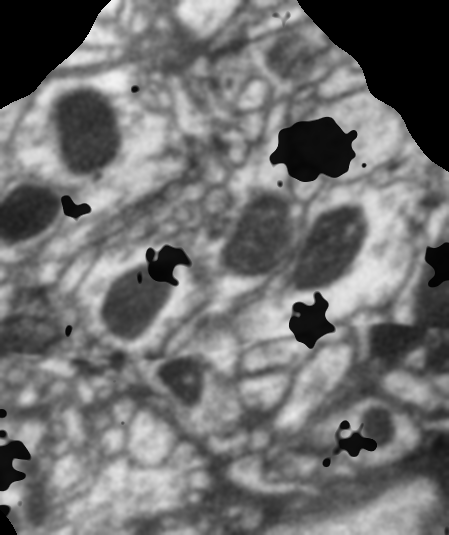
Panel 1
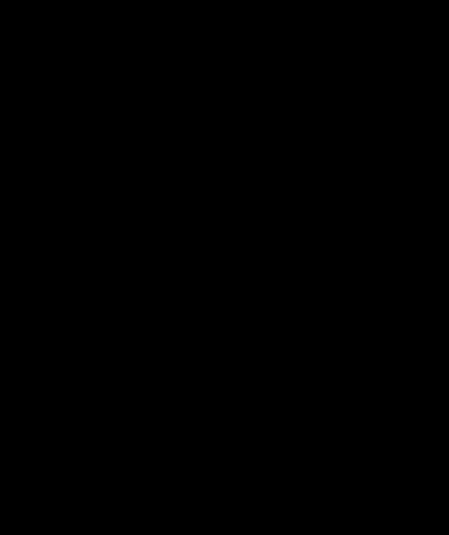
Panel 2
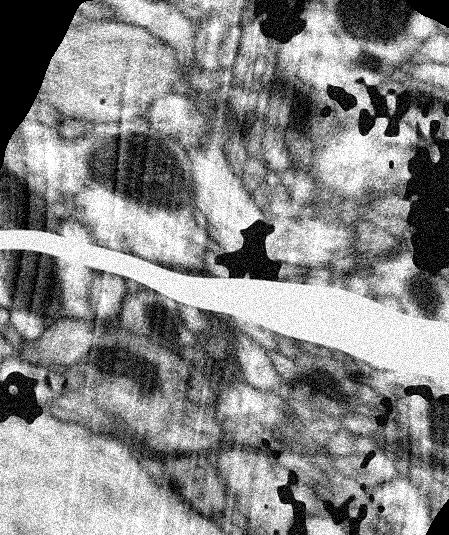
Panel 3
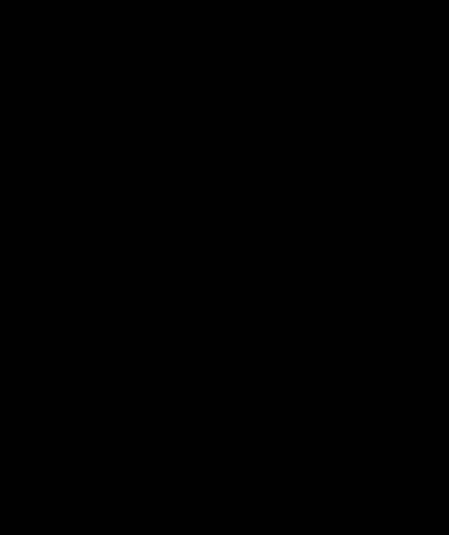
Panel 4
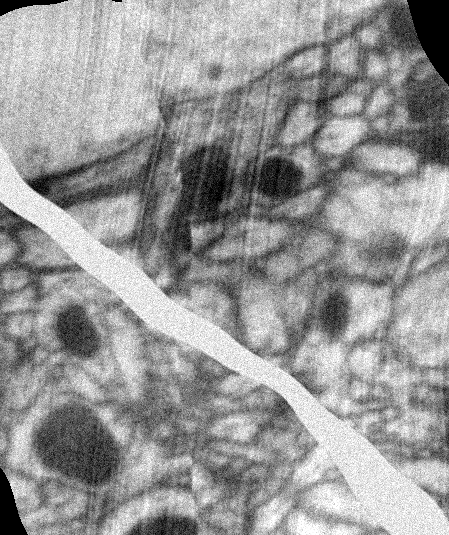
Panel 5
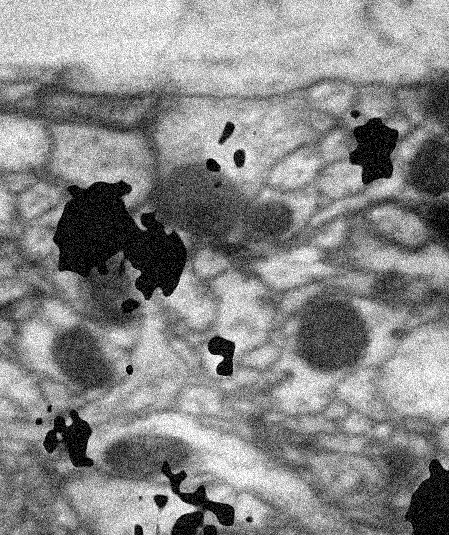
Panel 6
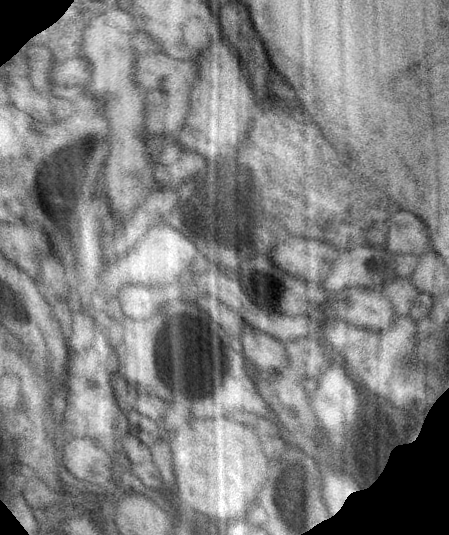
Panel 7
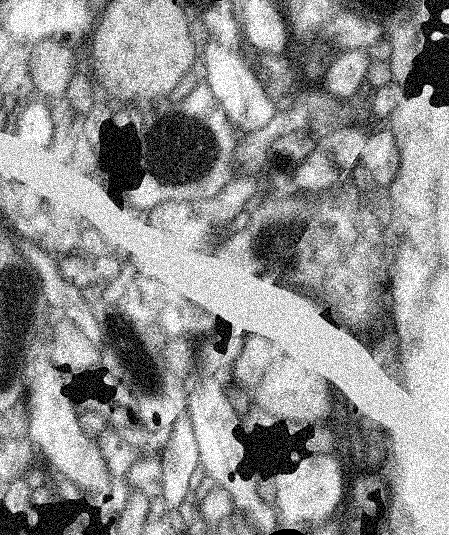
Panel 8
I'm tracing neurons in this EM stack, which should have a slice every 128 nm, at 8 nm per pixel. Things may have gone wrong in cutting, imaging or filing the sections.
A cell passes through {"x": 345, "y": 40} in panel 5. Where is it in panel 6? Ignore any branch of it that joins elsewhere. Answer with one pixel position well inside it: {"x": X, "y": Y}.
{"x": 377, "y": 102}

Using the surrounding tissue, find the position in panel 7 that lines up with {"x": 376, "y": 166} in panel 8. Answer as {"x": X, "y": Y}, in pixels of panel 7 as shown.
{"x": 391, "y": 230}

